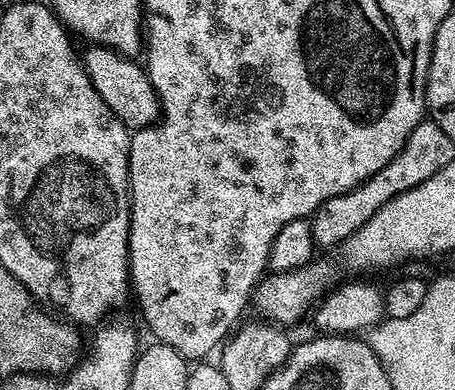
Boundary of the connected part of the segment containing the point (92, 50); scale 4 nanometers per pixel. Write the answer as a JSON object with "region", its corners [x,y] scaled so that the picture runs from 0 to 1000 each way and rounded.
{"region":[[[198,118],[191,126],[189,136],[185,131],[178,136],[176,151],[189,172],[202,221],[211,221],[211,241],[220,241],[229,272],[237,272],[237,282],[246,282],[246,292],[255,292],[255,303],[281,333],[345,318],[352,295],[347,244],[319,172],[301,151],[279,149],[242,123]]]}

